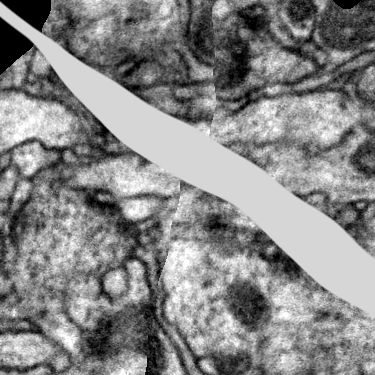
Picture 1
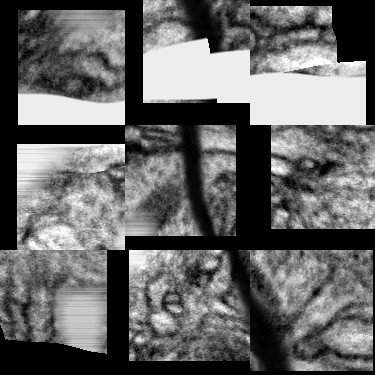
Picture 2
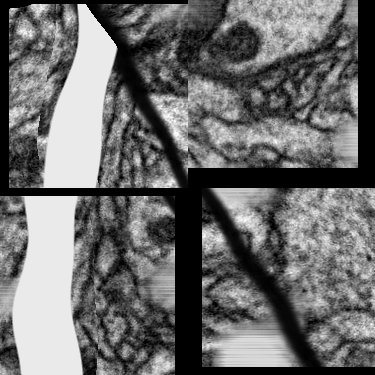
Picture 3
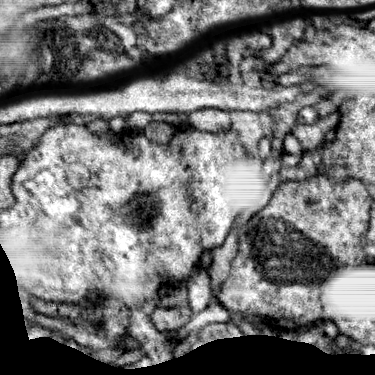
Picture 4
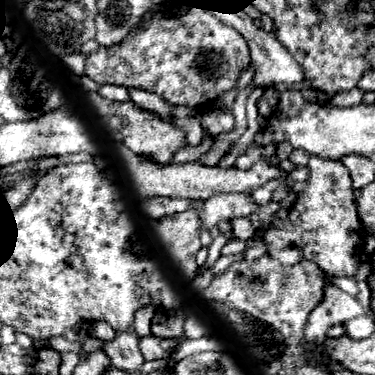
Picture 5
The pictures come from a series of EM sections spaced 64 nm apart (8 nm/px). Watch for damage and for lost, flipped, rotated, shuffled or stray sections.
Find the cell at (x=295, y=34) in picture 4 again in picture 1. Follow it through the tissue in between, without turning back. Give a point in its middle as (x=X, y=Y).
(x=146, y=74)

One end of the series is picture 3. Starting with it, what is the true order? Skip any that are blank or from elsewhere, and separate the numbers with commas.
3, 1, 2, 5, 4

